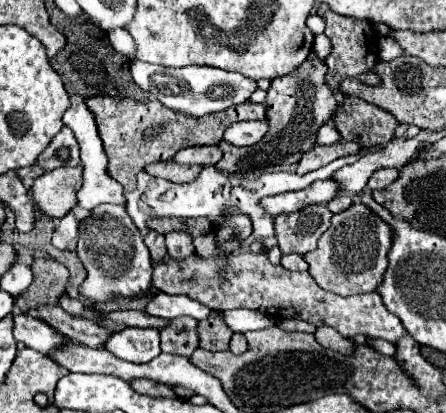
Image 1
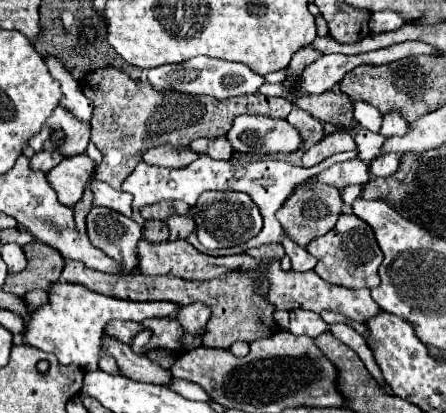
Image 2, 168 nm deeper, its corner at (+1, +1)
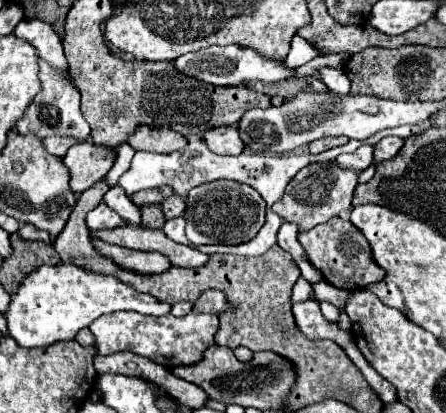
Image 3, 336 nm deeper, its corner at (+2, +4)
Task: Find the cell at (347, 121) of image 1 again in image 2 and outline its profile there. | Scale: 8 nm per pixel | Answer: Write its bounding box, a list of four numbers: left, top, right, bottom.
[291,89,357,129]

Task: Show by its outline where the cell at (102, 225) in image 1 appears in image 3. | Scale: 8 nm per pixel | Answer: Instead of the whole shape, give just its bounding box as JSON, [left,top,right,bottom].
[86,202,126,232]

